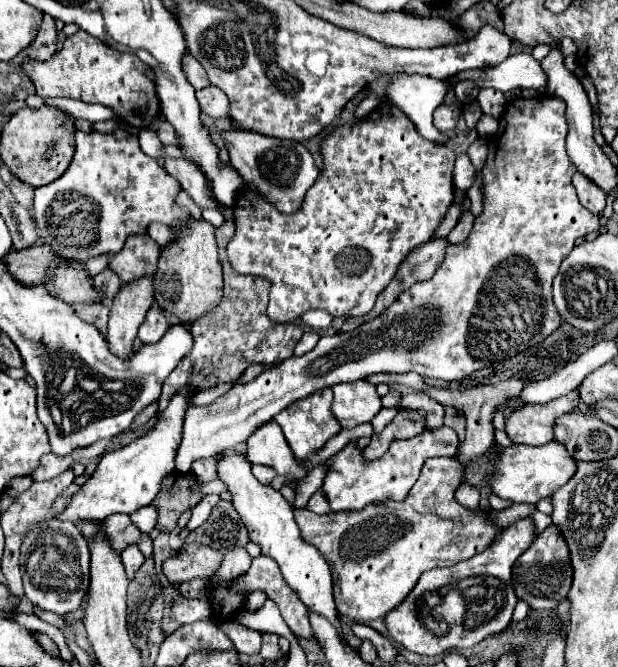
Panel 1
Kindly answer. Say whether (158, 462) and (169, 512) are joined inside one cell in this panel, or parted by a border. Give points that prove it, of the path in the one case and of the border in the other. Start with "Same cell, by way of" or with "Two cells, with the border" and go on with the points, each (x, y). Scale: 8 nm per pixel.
Two cells, with the border (151, 504), (151, 502), (153, 502), (153, 500), (157, 497), (157, 494), (160, 492), (163, 482), (176, 471)

